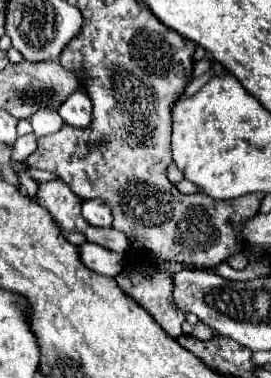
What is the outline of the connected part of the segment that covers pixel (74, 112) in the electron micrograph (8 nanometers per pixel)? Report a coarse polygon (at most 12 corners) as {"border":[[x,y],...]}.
{"border":[[77,91],[59,107],[65,123],[87,129],[93,103]]}

